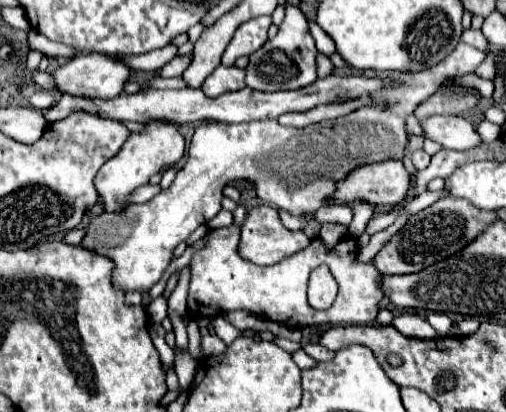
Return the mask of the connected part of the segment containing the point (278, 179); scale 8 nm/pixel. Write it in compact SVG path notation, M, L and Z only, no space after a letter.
M459 43L451 55L447 55L435 69L419 73L381 73L379 77L407 77L411 89L391 89L391 93L375 93L393 101L389 109L359 109L333 121L321 121L303 129L283 127L277 121L249 121L239 125L227 123L205 123L195 129L187 163L177 171L175 181L169 189L161 191L143 205L127 205L117 213L103 213L95 217L83 241L83 247L99 251L115 261L115 285L123 291L151 289L165 273L171 263L173 249L185 241L199 225L213 219L222 209L223 189L235 179L247 179L255 183L259 199L267 205L285 209L295 217L307 217L311 223L301 231L315 239L321 223L315 221L315 213L323 203L323 197L335 191L335 181L347 175L359 165L385 159L401 159L407 149L405 115L413 113L415 107L437 87L453 77L455 73L475 73L485 53L479 49Z

